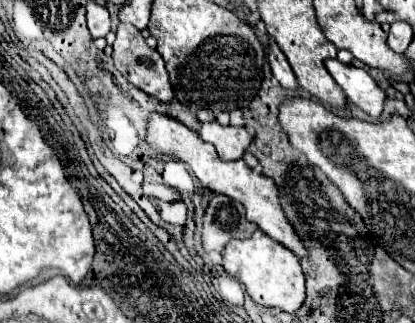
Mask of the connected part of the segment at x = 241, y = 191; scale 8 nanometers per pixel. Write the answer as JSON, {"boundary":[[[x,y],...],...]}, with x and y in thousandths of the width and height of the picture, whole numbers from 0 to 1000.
{"boundary":[[[366,347],[357,359],[357,402],[352,402],[352,446],[361,452],[361,464],[371,464],[381,483],[405,483],[414,495],[443,502],[482,557],[482,570],[511,594],[530,594],[554,607],[559,619],[578,625],[593,644],[593,681],[622,693],[622,706],[631,718],[641,718],[646,731],[655,731],[660,743],[670,743],[675,755],[684,755],[694,774],[704,774],[713,793],[737,793],[737,774],[728,768],[728,749],[718,743],[718,731],[708,724],[708,712],[699,706],[699,687],[689,681],[675,632],[670,632],[670,601],[665,601],[665,570],[655,551],[641,551],[631,539],[607,533],[583,495],[564,495],[564,502],[540,502],[525,489],[525,477],[516,471],[511,446],[496,446],[487,433],[477,433],[472,409],[463,409],[458,396],[448,396],[434,372],[386,353],[386,347]]]}

